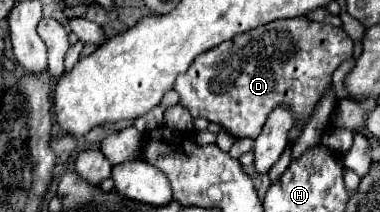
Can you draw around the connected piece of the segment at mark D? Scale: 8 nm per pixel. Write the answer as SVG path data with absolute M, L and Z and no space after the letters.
M305 16L291 20L275 20L267 26L249 30L247 34L239 34L231 42L219 44L215 50L201 54L187 74L179 76L175 82L175 90L181 96L181 106L185 106L193 118L203 116L209 122L217 122L235 138L257 138L267 120L267 114L279 106L291 106L295 118L309 120L313 106L319 102L325 88L331 84L331 74L337 70L341 62L353 56L353 40L343 32L343 28L335 28L331 24L309 22Z

